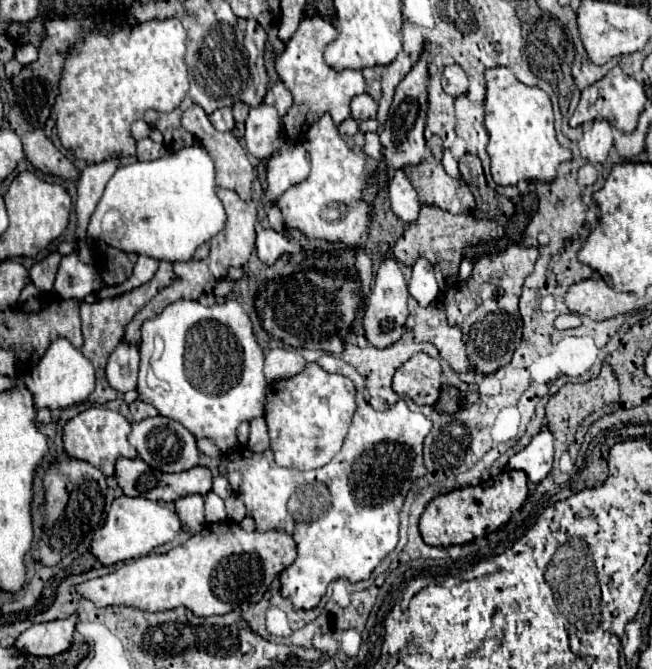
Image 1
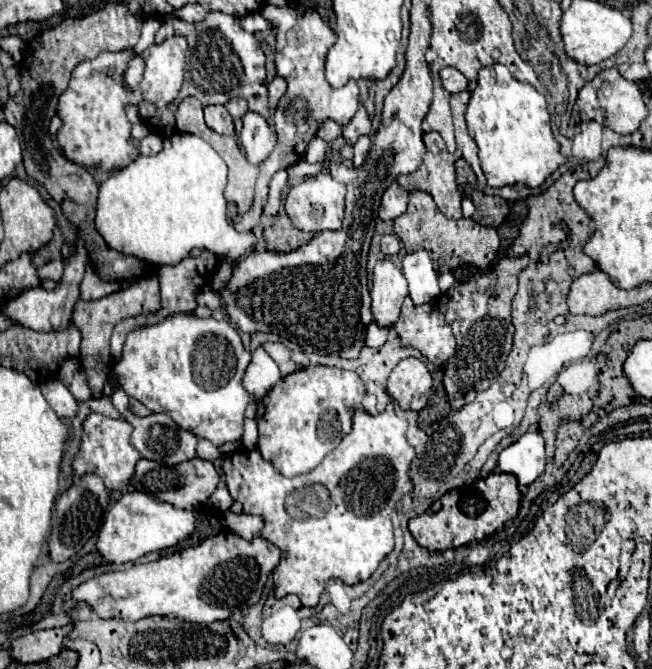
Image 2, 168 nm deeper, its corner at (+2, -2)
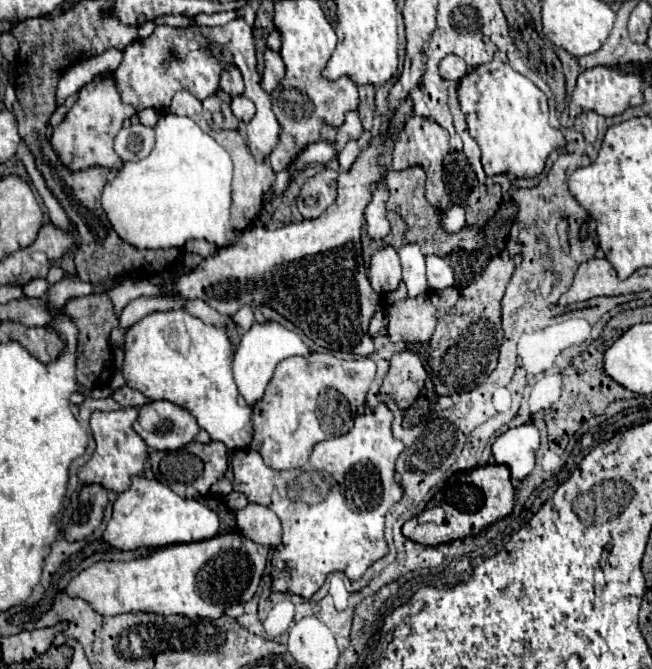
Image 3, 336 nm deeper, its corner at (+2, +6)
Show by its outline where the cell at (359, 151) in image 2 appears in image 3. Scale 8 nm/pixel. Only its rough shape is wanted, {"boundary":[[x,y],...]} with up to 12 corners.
{"boundary":[[356,140],[338,154],[340,170],[348,170],[360,154]]}

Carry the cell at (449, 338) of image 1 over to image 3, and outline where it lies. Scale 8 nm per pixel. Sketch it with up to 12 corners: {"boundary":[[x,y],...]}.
{"boundary":[[428,294],[382,296],[390,340],[430,342],[438,318]]}

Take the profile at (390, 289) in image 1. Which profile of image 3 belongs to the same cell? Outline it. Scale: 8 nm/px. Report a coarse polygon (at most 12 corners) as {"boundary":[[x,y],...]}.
{"boundary":[[386,246],[372,256],[368,280],[378,294],[402,282],[398,252]]}

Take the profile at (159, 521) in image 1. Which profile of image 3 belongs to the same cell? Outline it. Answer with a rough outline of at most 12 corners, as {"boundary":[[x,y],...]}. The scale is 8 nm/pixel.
{"boundary":[[134,476],[102,538],[122,550],[216,536],[218,516]]}

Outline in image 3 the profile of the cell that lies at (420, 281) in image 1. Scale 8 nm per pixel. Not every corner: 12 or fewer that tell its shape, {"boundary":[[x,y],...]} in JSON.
{"boundary":[[418,244],[398,250],[408,296],[428,290]]}

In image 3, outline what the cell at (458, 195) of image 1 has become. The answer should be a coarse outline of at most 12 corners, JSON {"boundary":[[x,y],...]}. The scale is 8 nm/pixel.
{"boundary":[[421,119],[406,121],[392,151],[392,170],[426,170],[426,198],[450,210],[442,175],[449,133]]}

